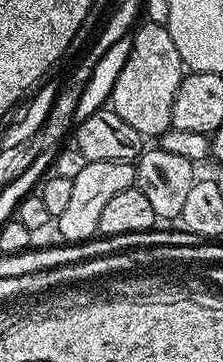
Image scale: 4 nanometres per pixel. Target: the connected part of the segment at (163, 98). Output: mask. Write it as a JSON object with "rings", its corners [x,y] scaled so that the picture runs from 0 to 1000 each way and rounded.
{"rings":[[[641,61],[601,80],[587,108],[587,135],[543,204],[525,210],[520,232],[502,243],[489,273],[489,298],[543,326],[596,348],[601,359],[646,381],[704,381],[722,367],[767,351],[767,318],[776,315],[776,271],[794,271],[794,238],[812,238],[830,207],[830,191],[812,171],[812,149],[794,149],[794,124],[758,94],[744,66],[682,66]]]}

